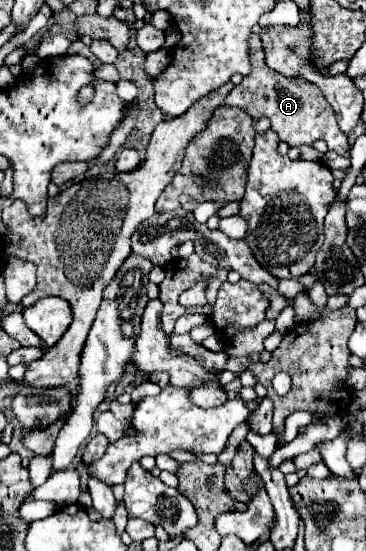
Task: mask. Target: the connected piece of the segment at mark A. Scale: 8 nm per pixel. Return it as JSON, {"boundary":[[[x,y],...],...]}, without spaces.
{"boundary":[[[258,34],[250,36],[250,66],[252,72],[244,76],[242,84],[236,86],[224,100],[226,106],[242,108],[254,122],[258,116],[266,116],[272,122],[272,130],[278,134],[280,140],[288,142],[288,146],[300,146],[300,144],[314,144],[316,140],[324,140],[330,150],[338,152],[340,156],[350,156],[350,146],[346,134],[338,128],[336,114],[332,106],[322,96],[322,90],[316,84],[310,84],[302,78],[286,78],[264,64],[264,52],[262,42]]]}

